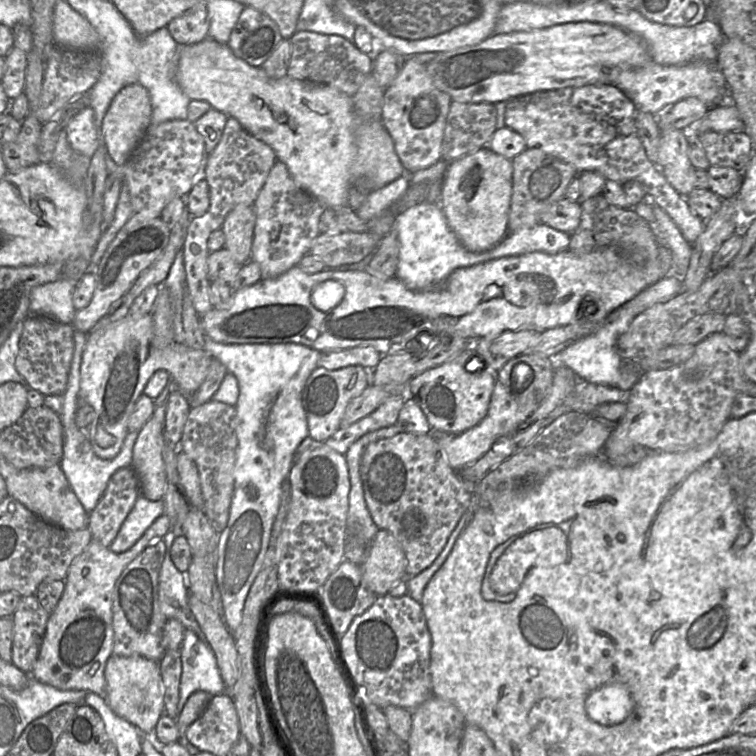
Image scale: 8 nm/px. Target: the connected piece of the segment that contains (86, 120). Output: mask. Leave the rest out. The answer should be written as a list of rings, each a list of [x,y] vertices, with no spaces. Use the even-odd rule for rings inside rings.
[[[91,106],[73,117],[66,126],[66,131],[69,144],[82,155],[91,157],[99,146],[95,112]]]

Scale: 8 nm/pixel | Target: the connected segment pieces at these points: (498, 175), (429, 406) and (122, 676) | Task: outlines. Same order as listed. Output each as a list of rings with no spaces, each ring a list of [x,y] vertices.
[[[488,146],[449,162],[441,185],[439,204],[449,227],[466,249],[487,251],[507,235],[512,174],[512,161]]]
[[[474,343],[461,351],[457,356],[441,365],[425,370],[414,376],[406,384],[406,393],[421,407],[432,429],[440,433],[460,434],[479,424],[487,415],[491,396],[496,381],[496,373],[487,367],[470,373],[464,368],[464,363],[472,354],[476,354]]]
[[[111,656],[105,666],[106,690],[104,698],[111,710],[144,734],[153,731],[164,713],[164,688],[160,665],[142,656]]]

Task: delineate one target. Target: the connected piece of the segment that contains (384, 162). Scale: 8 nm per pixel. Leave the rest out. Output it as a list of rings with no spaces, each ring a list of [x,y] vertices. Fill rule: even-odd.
[[[205,38],[197,43],[180,46],[175,80],[191,100],[208,102],[212,108],[237,119],[245,130],[270,146],[277,160],[287,166],[296,185],[326,207],[348,205],[349,189],[358,177],[370,180],[372,191],[375,191],[406,172],[382,119],[365,118],[357,114],[351,96],[328,85],[297,80],[286,75],[280,79],[271,79],[261,67],[251,66],[238,58],[227,44]]]

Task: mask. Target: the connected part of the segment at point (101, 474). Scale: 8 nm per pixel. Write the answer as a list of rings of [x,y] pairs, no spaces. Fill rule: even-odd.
[[[74,331],[74,353],[71,360],[70,370],[68,374],[67,387],[63,393],[63,407],[60,413],[63,429],[63,456],[60,461],[61,469],[68,480],[68,483],[83,505],[85,511],[90,513],[97,505],[99,499],[104,493],[110,477],[120,468],[129,467],[132,463],[133,447],[137,439],[139,431],[129,432],[123,442],[119,453],[111,460],[103,460],[97,457],[91,447],[86,431],[79,429],[74,424],[74,418],[78,409],[80,376],[81,376],[81,360],[83,350],[86,344],[87,333]]]

